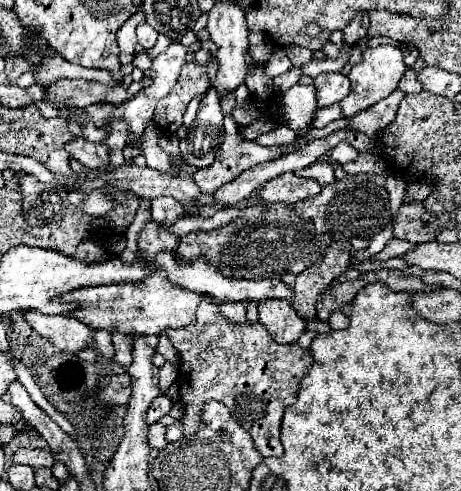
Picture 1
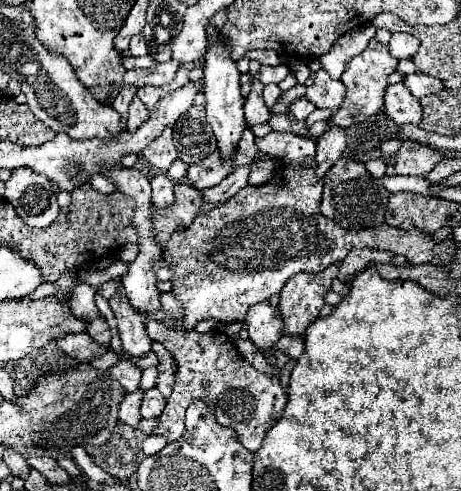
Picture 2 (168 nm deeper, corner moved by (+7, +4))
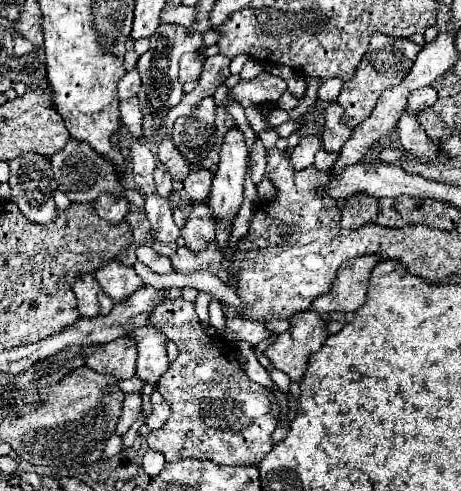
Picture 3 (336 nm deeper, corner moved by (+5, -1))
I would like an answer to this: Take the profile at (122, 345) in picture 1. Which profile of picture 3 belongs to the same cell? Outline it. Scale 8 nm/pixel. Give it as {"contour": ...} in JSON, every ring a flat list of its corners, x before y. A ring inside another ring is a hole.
{"contour":[[131,392,131,394,125,394,125,402,123,402,123,410,121,410,121,416,119,416,119,422,117,422,117,434,125,434,127,428,133,424,133,420,137,418,141,410,141,398,137,392]]}

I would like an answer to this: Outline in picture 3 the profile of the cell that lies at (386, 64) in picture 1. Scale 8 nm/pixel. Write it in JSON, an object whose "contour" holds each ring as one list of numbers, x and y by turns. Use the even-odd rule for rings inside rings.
{"contour":[[373,34,369,50,381,50,381,68,377,68,373,64,373,60,369,56,365,56,361,60,361,64,357,66,355,74,351,76,351,80,347,80,343,84,343,90,341,90,341,94,337,98,337,102,345,108,342,121,352,128,361,124,371,114,371,110,375,108,375,102,377,102,379,94,385,88,391,88,391,86,399,84,403,80,403,76,407,76,413,60,415,60,415,56,421,50,421,46,417,46,417,44,413,44,411,40,405,40,405,38,391,38,391,36,385,36,385,34]]}

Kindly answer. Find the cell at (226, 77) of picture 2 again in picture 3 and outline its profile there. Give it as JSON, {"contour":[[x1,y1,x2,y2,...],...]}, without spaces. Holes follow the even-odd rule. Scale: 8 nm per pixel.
{"contour":[[231,128,219,150,219,168,209,194,209,208,215,218,233,218,243,202,243,180,247,172,247,144,239,128]]}

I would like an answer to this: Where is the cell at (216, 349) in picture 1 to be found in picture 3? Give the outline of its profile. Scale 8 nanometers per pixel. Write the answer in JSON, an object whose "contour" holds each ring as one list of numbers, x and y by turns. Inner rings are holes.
{"contour":[[183,298,175,300,163,300,159,306,149,316,151,324,159,324,163,332,173,340,179,348,179,356,175,362,169,364,167,372,159,380,159,392,167,400,171,408,171,416,165,422,163,428,151,430,147,434,147,444,151,450,157,450,165,456,167,462,177,462,181,458,207,458,217,464,229,464,229,466,239,466,239,464,259,464,261,458,273,448,271,434,279,424,279,404,273,392,253,380,241,370,235,348,229,346,225,340,217,336,209,336,201,326,199,326,195,306]]}

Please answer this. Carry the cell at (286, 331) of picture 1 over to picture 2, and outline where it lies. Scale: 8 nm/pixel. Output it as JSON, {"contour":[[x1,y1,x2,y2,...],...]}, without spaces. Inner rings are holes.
{"contour":[[267,301,249,307,243,323,247,325,249,339,257,349,271,349,281,337,281,319,277,315,277,307,271,307]]}

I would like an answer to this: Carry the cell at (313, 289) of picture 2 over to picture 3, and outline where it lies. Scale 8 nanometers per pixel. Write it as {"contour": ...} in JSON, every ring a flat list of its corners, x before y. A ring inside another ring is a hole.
{"contour":[[298,312,291,318,291,326,289,330,277,334,277,340,265,350,265,354,269,356,271,360,271,366,273,368,279,368,283,370,285,374,289,374,291,380,301,380,301,376,305,374,305,366,307,366,307,358,311,352,317,352,321,346,323,346,323,340,329,336,329,330,327,330,327,324,329,320,323,318,323,314,319,312]]}

